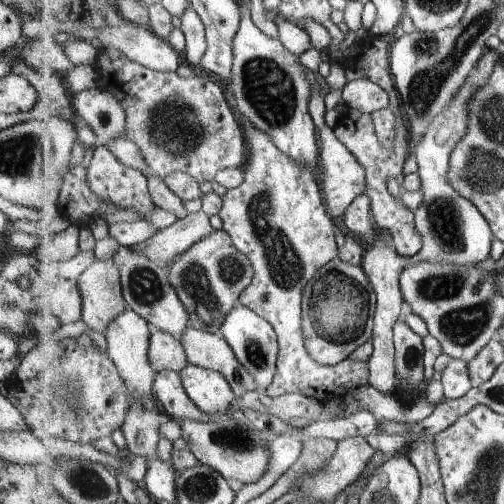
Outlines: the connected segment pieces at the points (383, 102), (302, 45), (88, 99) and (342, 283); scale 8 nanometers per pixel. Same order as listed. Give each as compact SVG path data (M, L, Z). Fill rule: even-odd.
M368 79L348 81L341 92L342 103L348 110L353 108L363 114L372 114L389 106L389 94Z
M278 10L264 12L264 17L266 20L275 20L280 31L280 40L285 44L285 48L289 48L289 52L301 56L301 54L305 54L307 50L312 48L311 38L300 23L283 18Z
M101 87L85 90L74 96L74 107L77 118L83 118L100 138L96 146L104 146L107 141L122 138L127 114L112 92Z
M340 260L329 262L304 292L305 346L313 360L333 366L372 340L378 310L378 297L361 265Z

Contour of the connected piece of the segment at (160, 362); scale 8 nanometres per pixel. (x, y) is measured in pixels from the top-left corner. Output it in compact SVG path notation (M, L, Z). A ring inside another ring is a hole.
M150 326L147 356L149 356L151 368L156 375L167 370L173 370L180 374L190 365L181 341L154 326Z

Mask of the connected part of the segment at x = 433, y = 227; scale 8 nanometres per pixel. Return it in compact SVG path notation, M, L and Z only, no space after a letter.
M486 49L476 68L465 80L465 83L453 102L433 118L427 132L419 143L413 148L418 164L418 174L421 178L423 202L415 209L415 225L423 236L423 248L416 257L416 263L428 261L431 263L446 263L453 265L469 265L488 261L491 256L491 242L495 237L489 222L479 212L479 208L473 202L469 202L457 192L452 184L449 184L449 168L453 150L463 140L469 130L469 104L473 102L473 96L479 88L489 84L495 71L501 49Z

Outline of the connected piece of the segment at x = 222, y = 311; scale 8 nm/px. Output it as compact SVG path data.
M225 230L215 231L181 254L169 267L169 278L177 296L189 312L189 324L222 337L225 318L239 304L241 294L252 284L252 261L237 250Z

